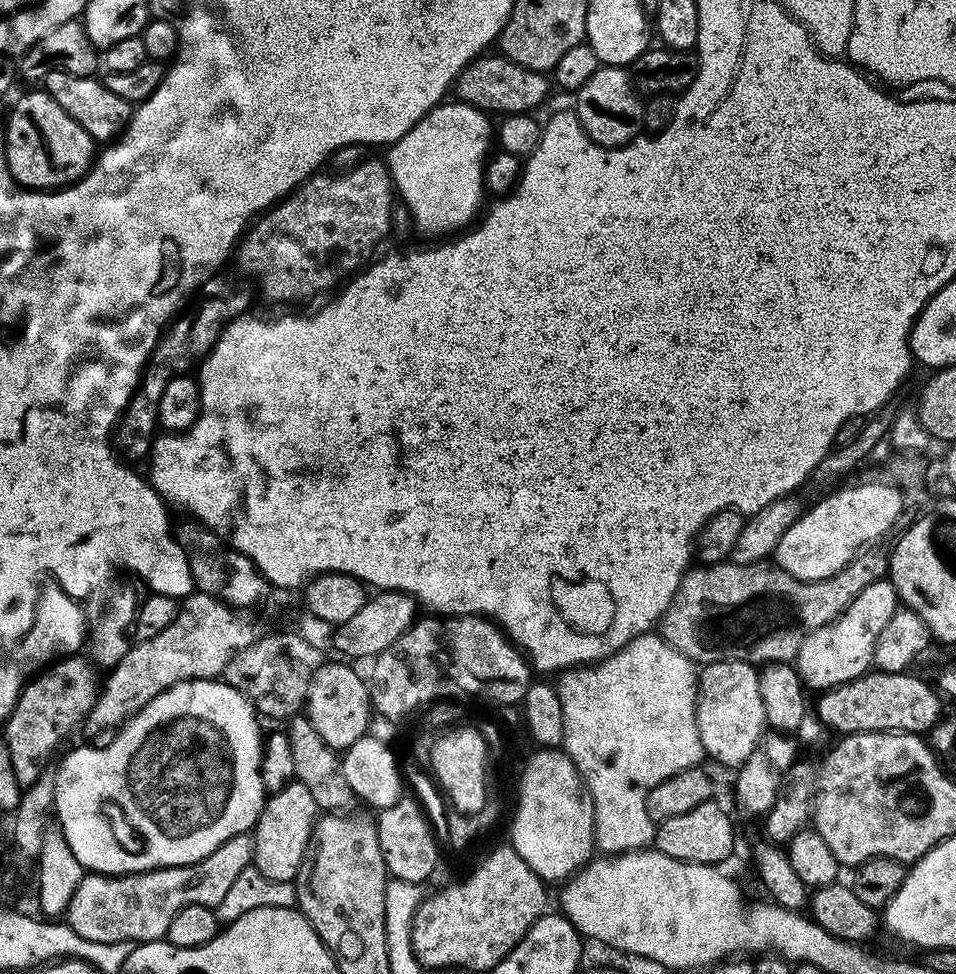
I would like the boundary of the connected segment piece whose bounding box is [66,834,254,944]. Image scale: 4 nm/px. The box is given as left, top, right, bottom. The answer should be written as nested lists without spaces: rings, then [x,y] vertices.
[[[245,834],[222,842],[222,846],[218,846],[218,850],[214,850],[209,856],[193,864],[155,868],[149,872],[131,872],[125,876],[84,874],[69,900],[66,922],[79,936],[90,942],[113,944],[123,940],[133,942],[163,940],[168,934],[170,918],[174,918],[174,914],[178,914],[178,910],[195,904],[214,909],[216,904],[221,902],[222,898],[229,892],[230,886],[237,881],[238,874],[242,870],[252,867],[253,854],[254,842],[252,836]]]

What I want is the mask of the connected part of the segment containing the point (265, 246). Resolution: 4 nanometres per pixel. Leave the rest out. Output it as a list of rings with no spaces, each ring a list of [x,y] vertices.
[[[383,159],[364,160],[357,168],[341,176],[320,175],[309,176],[295,192],[257,216],[235,249],[235,259],[240,259],[241,266],[250,275],[260,279],[260,288],[268,300],[300,304],[323,292],[331,293],[339,289],[349,277],[361,271],[373,259],[372,251],[387,238],[392,228],[394,185],[388,174],[388,165]]]

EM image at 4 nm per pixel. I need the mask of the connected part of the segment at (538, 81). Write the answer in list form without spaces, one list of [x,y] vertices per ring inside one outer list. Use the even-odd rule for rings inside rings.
[[[481,54],[476,59],[469,62],[468,65],[460,72],[454,85],[454,92],[457,92],[459,99],[463,103],[479,108],[485,114],[493,114],[492,112],[504,112],[503,114],[529,114],[548,96],[548,80],[549,77],[542,72],[535,72],[526,66],[518,66],[518,62],[508,60],[502,54],[496,56],[488,56],[489,54]]]

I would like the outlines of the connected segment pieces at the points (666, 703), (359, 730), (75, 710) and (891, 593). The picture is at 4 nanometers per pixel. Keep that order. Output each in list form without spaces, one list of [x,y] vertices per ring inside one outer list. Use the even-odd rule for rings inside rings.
[[[663,635],[635,636],[625,648],[599,664],[559,673],[554,687],[562,702],[563,751],[574,762],[592,802],[592,835],[601,853],[619,854],[647,849],[656,838],[656,824],[646,814],[646,794],[666,778],[697,767],[706,753],[698,734],[696,694],[698,668],[673,648]]]
[[[340,662],[344,664],[328,664],[321,663],[320,669],[314,674],[314,678],[310,682],[310,690],[306,701],[306,715],[308,720],[314,726],[314,730],[318,730],[318,734],[322,734],[322,742],[326,742],[326,746],[337,750],[348,749],[359,739],[369,735],[370,728],[368,723],[374,717],[374,705],[372,702],[372,693],[370,684],[367,679],[363,680],[354,669],[351,668],[351,663]]]
[[[73,654],[65,656],[45,667],[39,674],[31,677],[16,705],[3,721],[2,738],[10,750],[10,762],[14,766],[14,775],[18,777],[21,789],[30,787],[50,763],[60,748],[60,743],[79,729],[88,711],[96,704],[98,695],[98,668],[87,655]]]
[[[885,578],[874,582],[874,586],[869,586],[867,590],[862,590],[862,594],[850,602],[848,609],[837,620],[831,620],[826,626],[808,635],[794,661],[794,667],[805,685],[815,690],[837,688],[839,684],[856,680],[869,671],[876,659],[878,638],[886,622],[894,618],[897,607],[896,588],[891,579]]]

